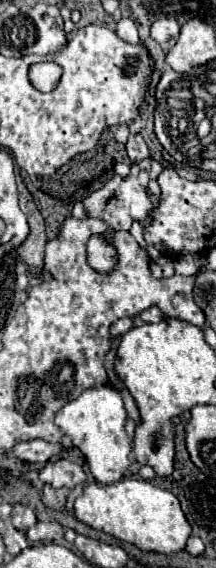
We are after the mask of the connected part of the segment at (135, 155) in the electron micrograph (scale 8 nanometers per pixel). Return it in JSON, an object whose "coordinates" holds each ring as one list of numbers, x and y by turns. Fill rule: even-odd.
{"coordinates":[[130,135,128,143,126,143,126,151,132,163,140,163,144,157,148,157,148,147,144,143,144,139,140,135]]}

